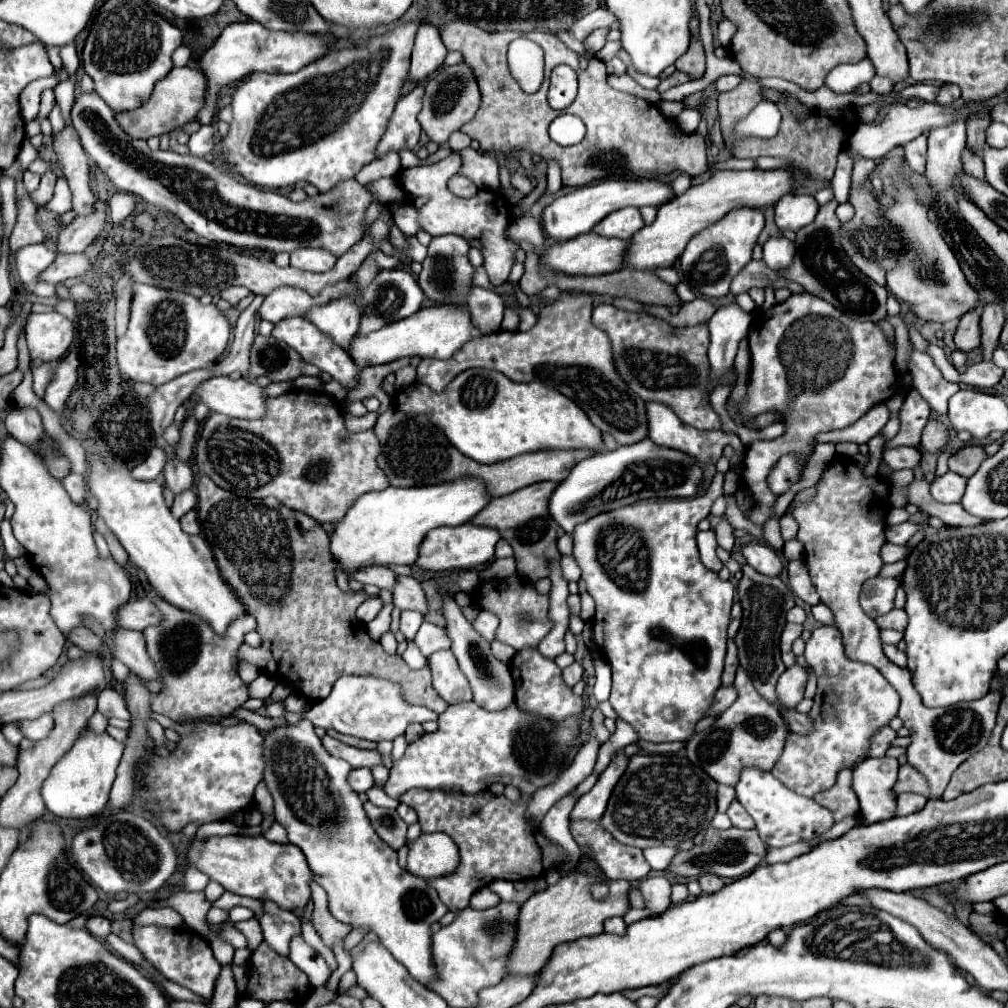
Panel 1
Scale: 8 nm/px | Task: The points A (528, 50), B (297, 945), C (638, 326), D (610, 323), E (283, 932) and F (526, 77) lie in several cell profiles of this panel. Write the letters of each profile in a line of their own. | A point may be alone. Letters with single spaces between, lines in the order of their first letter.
A F
B
C D
E

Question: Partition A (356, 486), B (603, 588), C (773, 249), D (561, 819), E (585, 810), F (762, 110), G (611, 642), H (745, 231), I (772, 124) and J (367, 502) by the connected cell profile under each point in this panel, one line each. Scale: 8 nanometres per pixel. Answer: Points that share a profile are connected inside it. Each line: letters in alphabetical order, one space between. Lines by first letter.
A
B G
C
D
E
F I
H
J

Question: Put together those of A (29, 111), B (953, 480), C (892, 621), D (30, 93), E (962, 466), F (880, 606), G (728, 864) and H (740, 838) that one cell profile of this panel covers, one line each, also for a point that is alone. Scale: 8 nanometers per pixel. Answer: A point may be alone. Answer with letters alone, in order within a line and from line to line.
A D
B
C
E
F
G H

